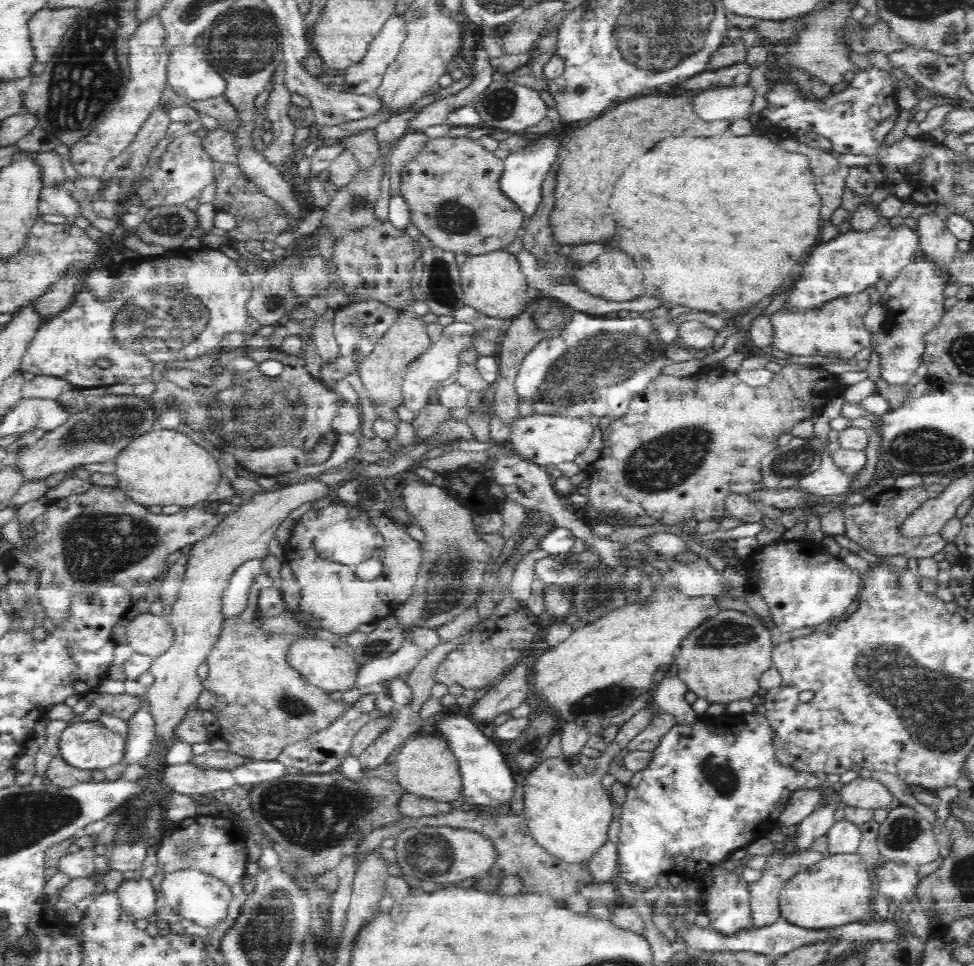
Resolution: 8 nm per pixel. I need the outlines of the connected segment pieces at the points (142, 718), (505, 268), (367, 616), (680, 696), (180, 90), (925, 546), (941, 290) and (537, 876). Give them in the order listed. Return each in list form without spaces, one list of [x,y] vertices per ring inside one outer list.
[[[146,706],[139,709],[127,724],[127,754],[123,762],[140,763],[149,754],[157,736],[156,717]]]
[[[504,249],[490,250],[486,253],[470,255],[462,264],[463,299],[481,313],[509,322],[515,316],[522,314],[527,304],[533,300],[528,297],[529,284],[514,255]]]
[[[330,503],[323,508],[312,507],[312,510],[304,513],[293,526],[291,537],[284,547],[284,559],[291,566],[301,588],[298,608],[300,611],[296,613],[296,618],[313,631],[323,628],[339,635],[344,641],[359,624],[376,623],[390,617],[401,604],[406,602],[412,594],[424,551],[423,541],[412,538],[407,525],[398,524],[383,514],[374,516],[372,524],[381,530],[387,544],[380,556],[382,572],[374,580],[364,580],[354,574],[352,567],[324,560],[312,550],[312,540],[316,532],[325,524],[342,520],[338,508],[342,508],[342,505]]]
[[[672,676],[664,679],[655,689],[652,698],[662,713],[672,714],[676,725],[686,725],[690,728],[706,724],[707,717],[696,714],[692,706],[685,700],[687,687],[677,678]]]
[[[194,42],[176,44],[170,49],[166,74],[177,94],[194,100],[220,96],[226,86],[211,68],[205,49]]]
[[[924,486],[908,488],[908,490],[893,487],[884,490],[876,496],[866,498],[862,504],[844,506],[844,534],[854,544],[858,544],[866,552],[878,556],[882,561],[894,558],[894,556],[904,556],[908,560],[912,560],[912,558],[932,557],[935,552],[941,551],[946,546],[946,541],[942,540],[939,534],[929,537],[906,539],[906,537],[902,537],[896,531],[903,518],[906,518],[912,510],[916,510],[926,499],[927,495]]]
[[[924,255],[923,258],[915,257],[904,266],[893,280],[887,282],[885,292],[879,293],[886,306],[886,318],[882,329],[871,334],[870,348],[880,357],[880,376],[886,382],[902,384],[923,364],[925,338],[947,313],[944,300],[950,280],[948,266],[940,265]]]
[[[452,809],[451,812],[435,816],[399,819],[397,822],[382,824],[379,828],[372,830],[370,834],[367,834],[362,839],[362,843],[355,849],[355,852],[364,857],[371,852],[380,850],[381,843],[386,838],[392,838],[408,828],[420,828],[422,826],[448,826],[456,829],[470,830],[486,837],[492,843],[494,851],[496,851],[496,860],[489,868],[488,873],[499,878],[508,876],[519,878],[521,882],[519,892],[522,894],[550,895],[558,902],[563,903],[564,898],[572,898],[572,894],[580,892],[580,888],[594,883],[595,880],[589,869],[588,860],[566,862],[563,858],[550,854],[534,840],[523,816],[511,811],[503,812],[498,814],[498,816],[486,816],[486,814],[478,814],[474,810],[464,812],[464,810]]]

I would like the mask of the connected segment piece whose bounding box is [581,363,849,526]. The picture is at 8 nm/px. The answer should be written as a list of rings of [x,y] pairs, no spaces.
[[[715,363],[706,364],[690,376],[660,373],[632,394],[622,416],[607,428],[600,428],[603,449],[585,470],[591,482],[590,503],[581,515],[591,525],[604,521],[608,510],[625,512],[637,518],[640,526],[653,525],[656,520],[678,522],[692,518],[702,522],[720,518],[729,496],[746,495],[762,488],[761,462],[778,446],[780,434],[803,420],[816,420],[830,400],[842,396],[848,387],[822,365],[786,364],[766,384],[756,387],[740,382],[733,371]]]

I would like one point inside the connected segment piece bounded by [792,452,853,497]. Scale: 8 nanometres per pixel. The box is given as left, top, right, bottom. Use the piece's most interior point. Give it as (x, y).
(827, 479)

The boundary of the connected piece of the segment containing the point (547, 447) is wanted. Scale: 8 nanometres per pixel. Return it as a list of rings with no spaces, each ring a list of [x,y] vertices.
[[[534,413],[517,420],[510,430],[507,443],[513,450],[535,464],[548,465],[574,461],[588,446],[594,426],[584,416],[564,416],[563,414],[543,415]]]

